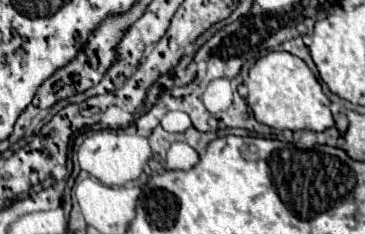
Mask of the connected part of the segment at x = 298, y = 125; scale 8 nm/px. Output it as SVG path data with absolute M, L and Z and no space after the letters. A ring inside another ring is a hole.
M271 51L261 57L249 71L245 85L249 87L247 103L253 109L253 115L259 123L265 123L273 129L309 129L325 131L333 127L333 117L329 111L329 99L321 89L321 83L313 71L299 57L287 51Z

